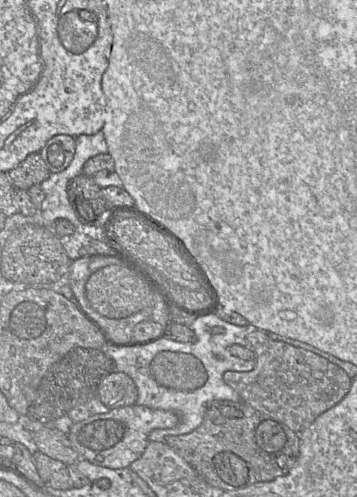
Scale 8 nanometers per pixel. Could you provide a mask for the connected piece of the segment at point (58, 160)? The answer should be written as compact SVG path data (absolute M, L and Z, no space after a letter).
M59 134L50 138L40 155L51 173L65 170L73 160L76 150L76 142L72 136Z

